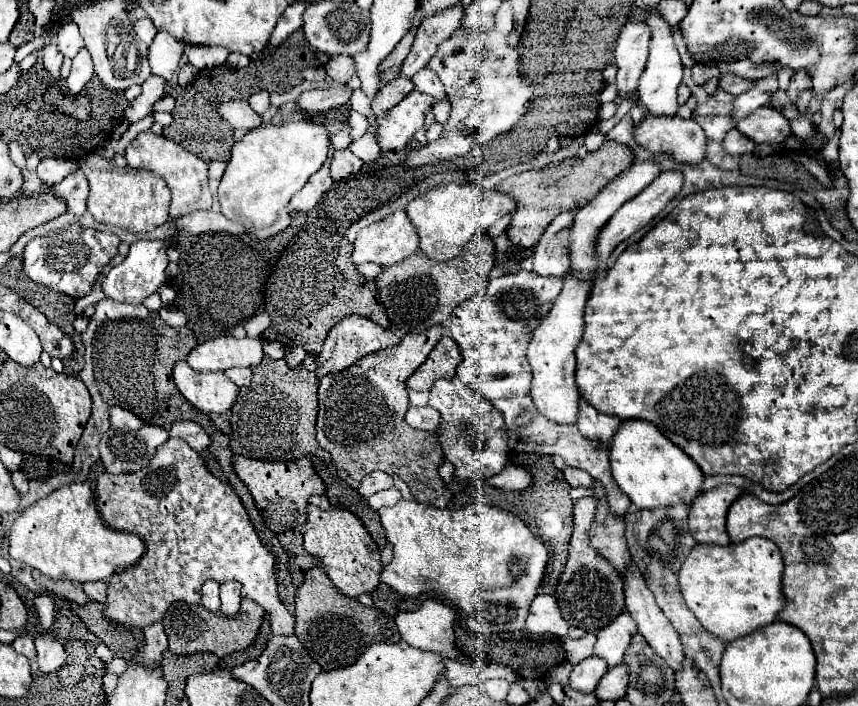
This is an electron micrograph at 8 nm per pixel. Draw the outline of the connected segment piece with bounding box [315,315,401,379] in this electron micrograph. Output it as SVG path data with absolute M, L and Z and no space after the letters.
M349 315L347 319L341 319L327 335L325 343L323 343L323 349L321 353L317 355L317 377L325 377L327 373L337 373L337 371L343 371L347 367L351 367L355 361L363 359L365 355L369 353L375 353L379 349L387 349L387 347L395 347L401 339L389 331L389 329L383 329L379 327L377 323L373 323L371 319L367 317L359 317L359 315Z

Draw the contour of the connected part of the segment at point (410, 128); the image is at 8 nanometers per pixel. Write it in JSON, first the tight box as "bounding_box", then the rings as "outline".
{"bounding_box":[375,91,435,151],"outline":[[[411,91],[401,103],[389,109],[383,117],[375,117],[375,139],[381,151],[397,151],[423,127],[423,115],[435,103],[433,97]]]}

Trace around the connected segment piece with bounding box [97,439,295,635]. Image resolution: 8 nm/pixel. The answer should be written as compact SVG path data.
M169 439L163 447L159 447L159 451L155 453L155 457L151 459L151 463L143 469L143 471L137 471L137 473L131 473L131 475L123 475L123 477L113 477L111 473L103 473L99 475L97 479L97 507L99 507L99 513L103 517L103 521L113 527L113 529L119 529L119 531L129 531L129 533L135 533L139 535L143 541L145 541L145 553L143 557L133 565L133 567L127 567L119 573L113 573L111 579L107 581L107 617L113 619L113 621L119 621L119 623L125 623L125 625L131 625L131 627L139 627L143 629L145 625L153 623L153 621L159 621L165 611L173 605L173 601L185 601L185 603L199 603L199 595L201 595L201 585L207 581L207 579L215 579L217 583L225 583L225 581L239 581L242 585L242 597L255 601L269 615L271 615L271 629L273 633L277 635L291 635L293 633L293 625L295 625L295 619L293 615L285 609L285 605L281 603L279 595L277 595L277 581L275 581L275 575L273 575L273 569L275 569L275 559L273 559L273 553L269 549L265 549L265 545L261 543L261 539L257 537L253 525L249 523L249 517L247 517L247 511L243 509L241 505L241 499L235 495L235 491L231 489L229 483L223 483L221 479L217 479L213 473L207 471L205 467L205 461L201 459L201 455L197 451L193 451L183 439Z

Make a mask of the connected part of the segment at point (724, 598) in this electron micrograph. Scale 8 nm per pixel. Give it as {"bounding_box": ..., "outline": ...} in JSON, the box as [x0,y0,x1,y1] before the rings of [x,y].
{"bounding_box":[679,537,783,643],"outline":[[[749,537],[731,545],[697,543],[679,569],[679,589],[701,625],[729,643],[775,621],[783,609],[781,575],[783,557],[765,537]]]}

